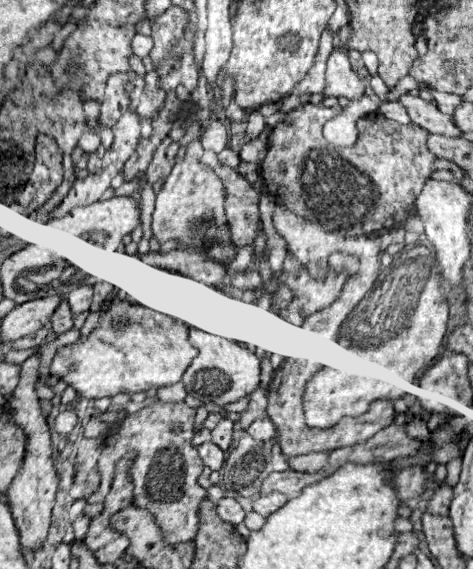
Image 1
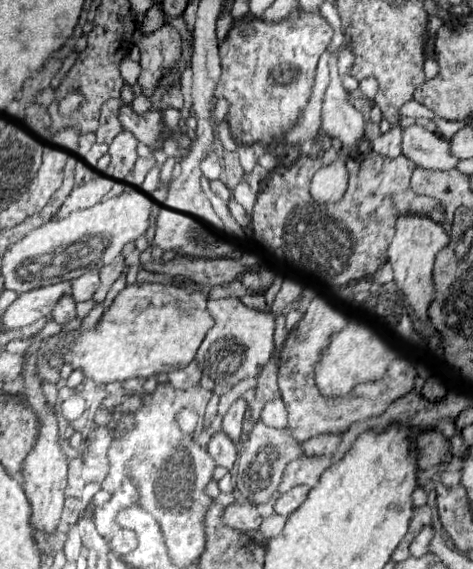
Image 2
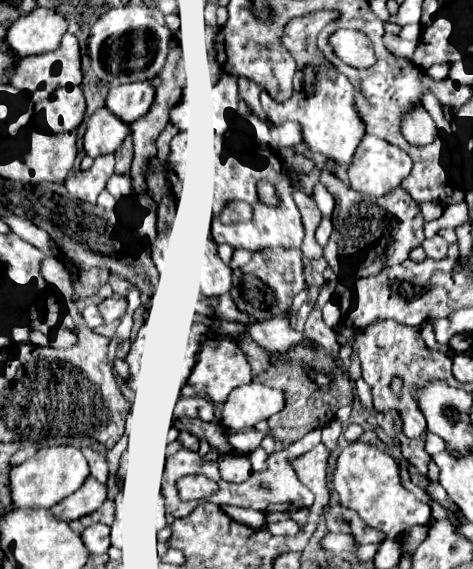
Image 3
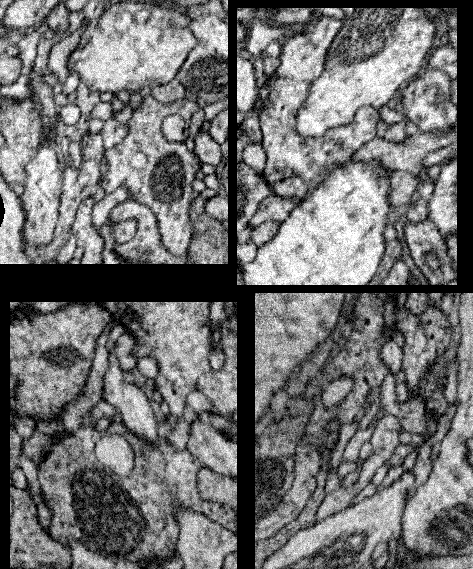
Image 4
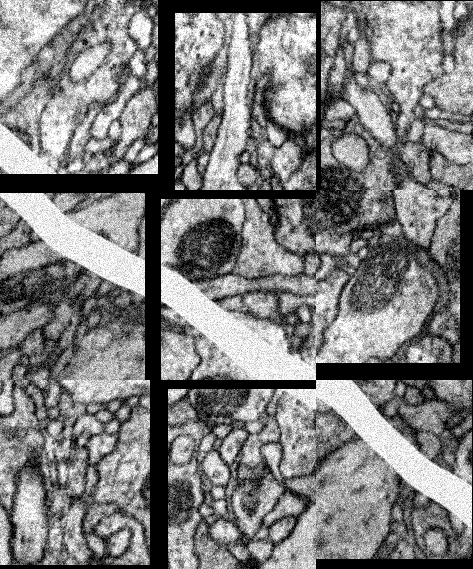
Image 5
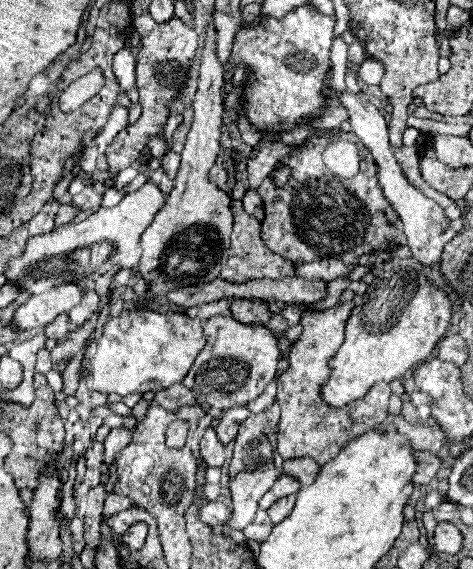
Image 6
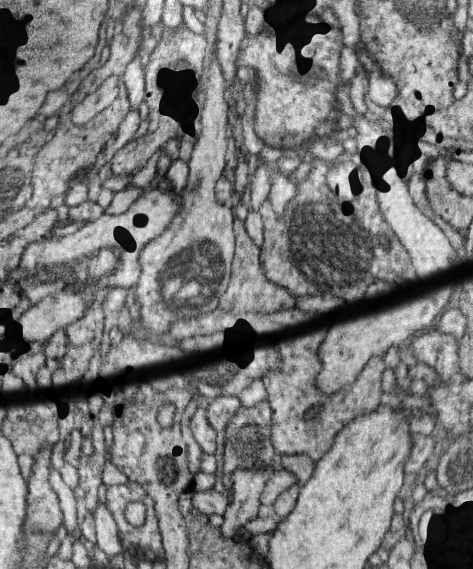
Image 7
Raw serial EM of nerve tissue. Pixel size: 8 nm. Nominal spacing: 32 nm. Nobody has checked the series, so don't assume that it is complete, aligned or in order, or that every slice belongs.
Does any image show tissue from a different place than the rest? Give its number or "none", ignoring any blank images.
3

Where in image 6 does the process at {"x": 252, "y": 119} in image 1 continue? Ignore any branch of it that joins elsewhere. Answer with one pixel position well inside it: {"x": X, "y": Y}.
{"x": 250, "y": 135}

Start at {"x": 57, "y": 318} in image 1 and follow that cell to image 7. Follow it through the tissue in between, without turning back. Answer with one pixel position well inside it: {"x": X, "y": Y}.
{"x": 57, "y": 349}

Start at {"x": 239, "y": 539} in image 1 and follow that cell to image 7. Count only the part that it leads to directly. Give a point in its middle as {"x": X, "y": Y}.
{"x": 224, "y": 565}

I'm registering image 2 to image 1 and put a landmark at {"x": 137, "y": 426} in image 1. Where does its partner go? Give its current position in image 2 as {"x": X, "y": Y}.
{"x": 148, "y": 416}

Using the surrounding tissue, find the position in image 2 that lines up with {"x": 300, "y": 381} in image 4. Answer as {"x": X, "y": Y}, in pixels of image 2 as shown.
{"x": 34, "y": 94}

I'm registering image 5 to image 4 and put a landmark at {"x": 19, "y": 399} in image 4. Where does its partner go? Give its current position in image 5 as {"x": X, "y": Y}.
{"x": 274, "y": 106}

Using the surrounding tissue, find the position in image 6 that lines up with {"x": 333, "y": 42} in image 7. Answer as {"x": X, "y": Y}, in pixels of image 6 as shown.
{"x": 327, "y": 29}

